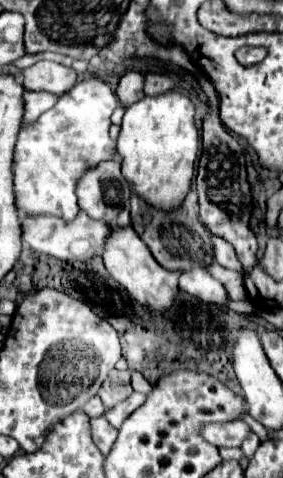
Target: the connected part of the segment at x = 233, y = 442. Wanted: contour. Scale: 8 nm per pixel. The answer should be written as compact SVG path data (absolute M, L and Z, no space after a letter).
M243 420L225 422L225 424L207 424L203 428L203 436L219 448L239 448L249 434L251 428Z

